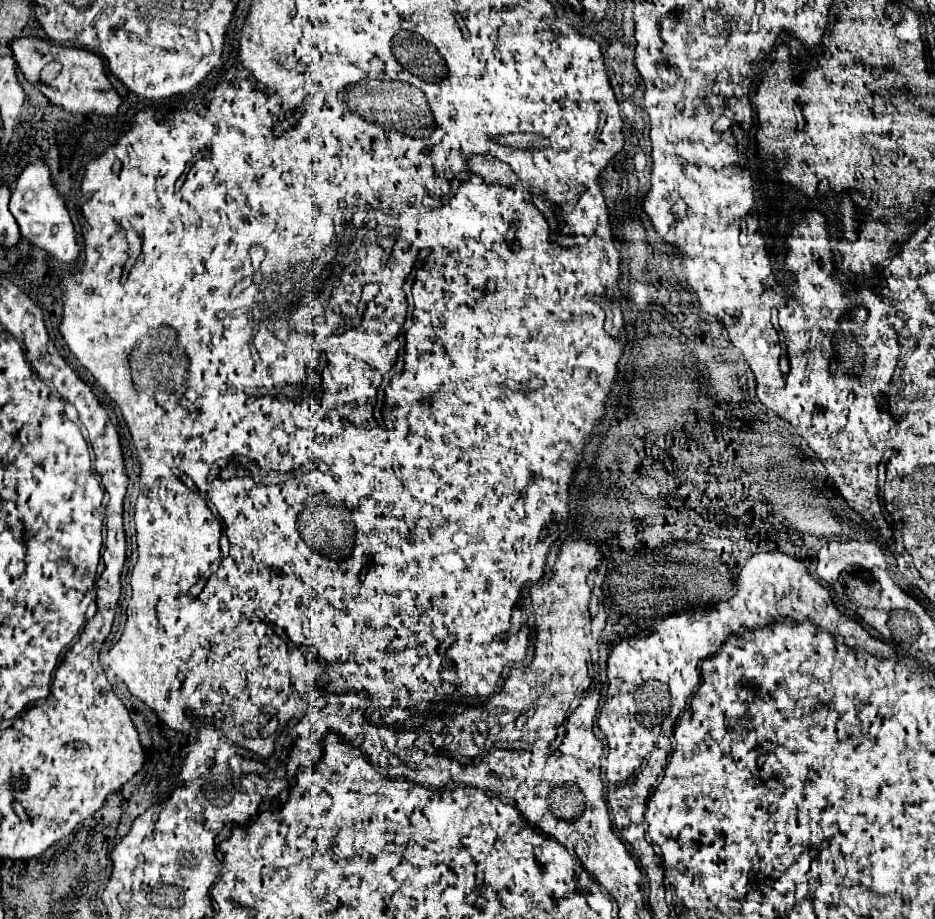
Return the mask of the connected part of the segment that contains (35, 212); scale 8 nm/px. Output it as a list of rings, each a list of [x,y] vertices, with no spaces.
[[[42,159],[30,161],[24,171],[18,175],[16,187],[10,197],[10,211],[16,217],[22,235],[40,247],[42,251],[54,255],[58,261],[72,265],[78,257],[78,245],[76,245],[76,235],[74,235],[74,225],[70,221],[70,215],[64,207],[62,195],[56,191],[50,171]]]

